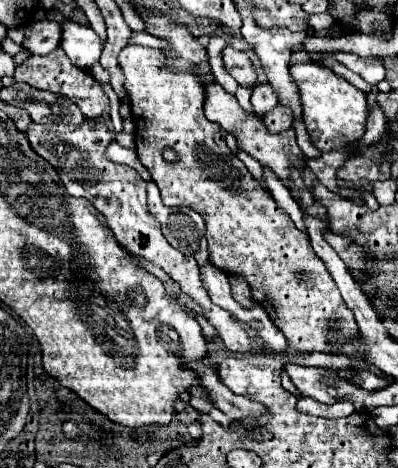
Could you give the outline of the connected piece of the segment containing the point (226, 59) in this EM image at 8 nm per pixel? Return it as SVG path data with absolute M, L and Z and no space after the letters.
M224 48L222 50L222 62L228 74L240 84L240 86L254 86L256 84L256 72L254 66L248 58L246 52L234 50L234 48Z

